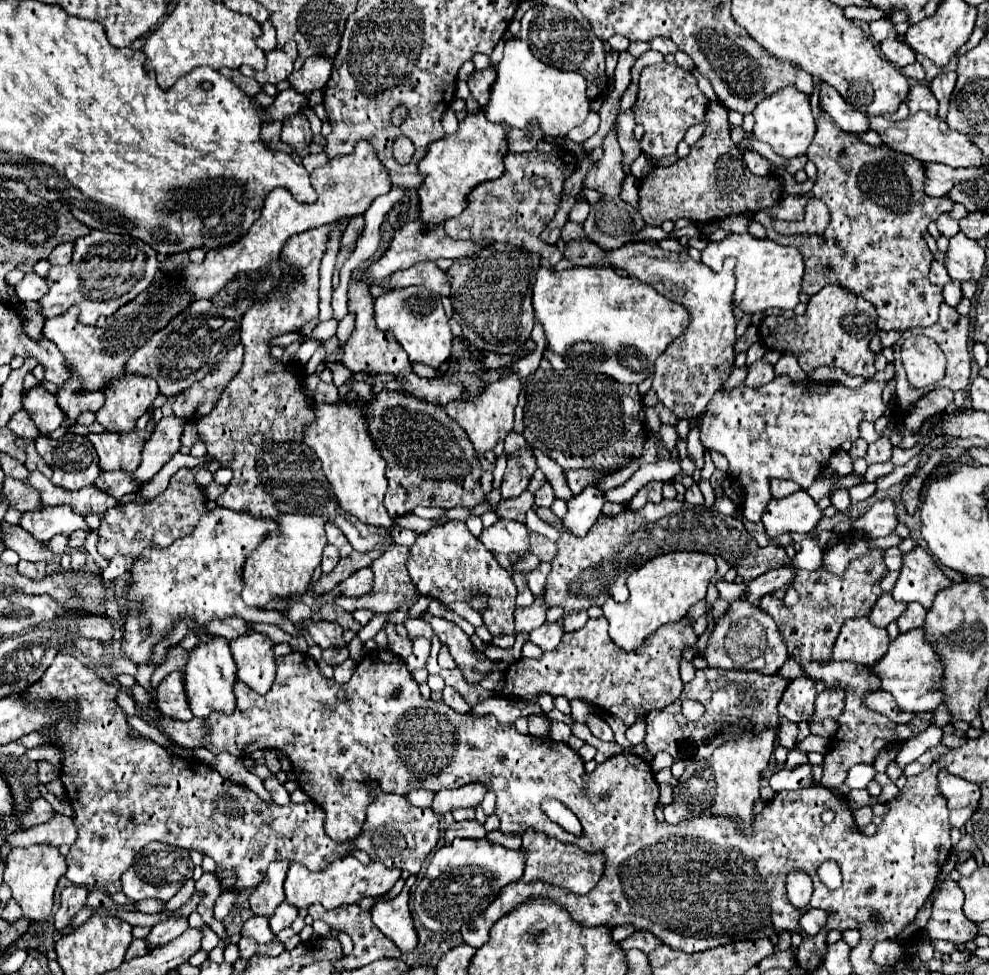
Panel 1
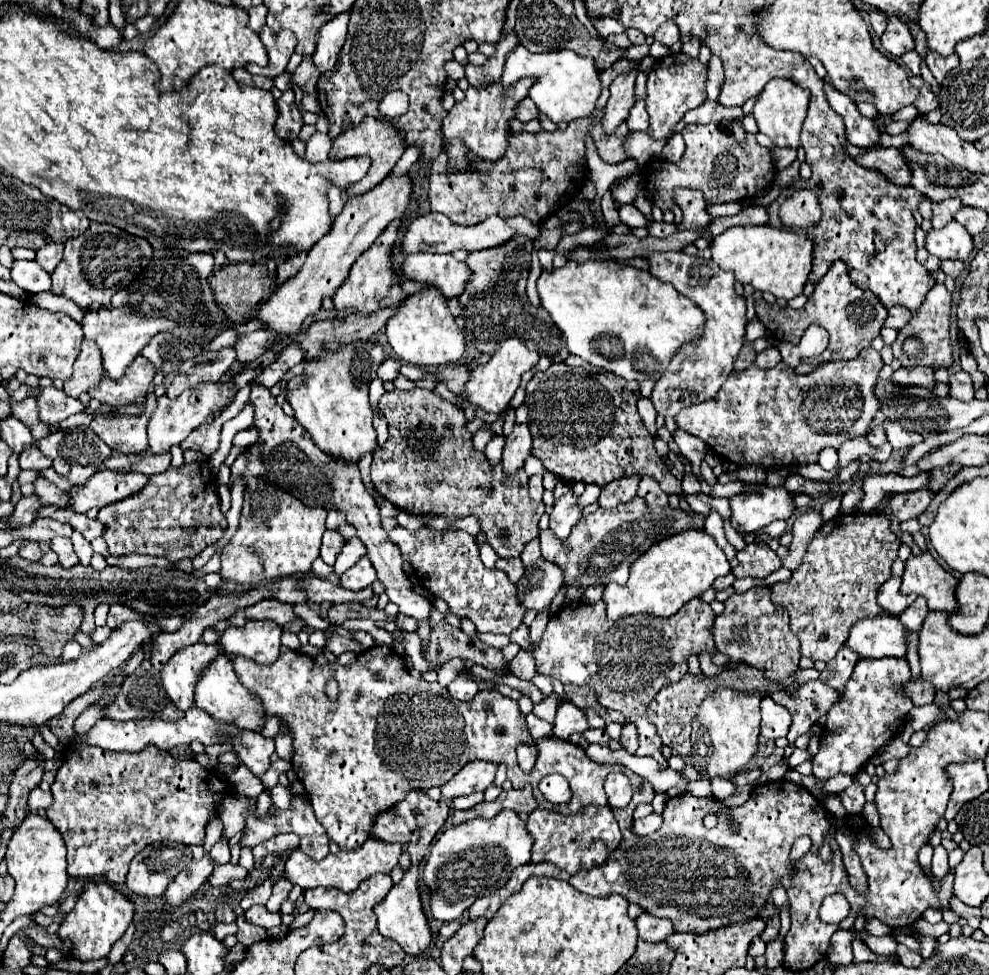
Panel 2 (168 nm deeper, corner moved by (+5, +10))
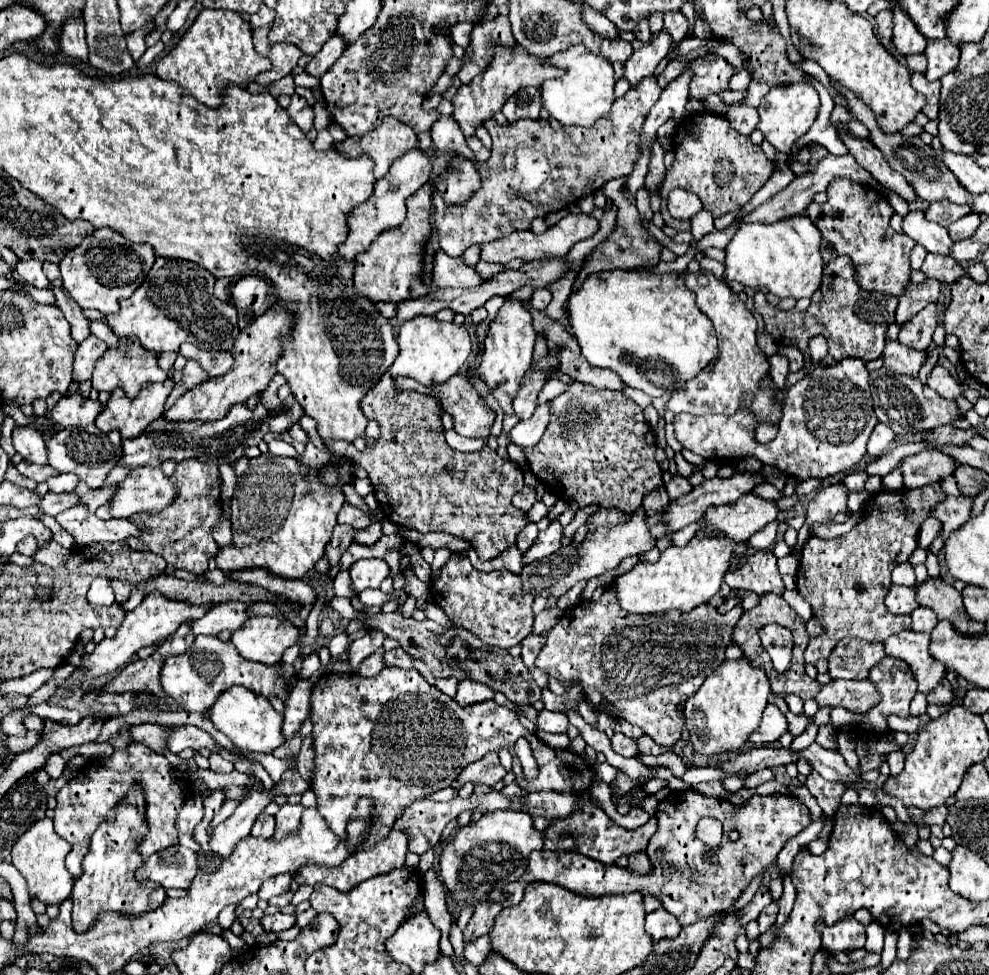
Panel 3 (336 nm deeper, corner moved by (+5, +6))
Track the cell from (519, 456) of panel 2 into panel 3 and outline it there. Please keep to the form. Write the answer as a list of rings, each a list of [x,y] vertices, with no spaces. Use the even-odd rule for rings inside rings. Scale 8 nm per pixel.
[[[538,406],[536,412],[532,414],[532,418],[520,420],[520,422],[508,432],[508,436],[510,436],[510,440],[512,440],[516,446],[528,448],[528,446],[540,442],[548,420],[550,420],[548,406]]]

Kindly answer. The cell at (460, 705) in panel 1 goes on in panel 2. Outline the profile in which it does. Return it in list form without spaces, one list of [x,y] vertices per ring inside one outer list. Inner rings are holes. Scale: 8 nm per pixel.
[[[458,678],[448,686],[450,696],[456,700],[464,700],[464,702],[472,700],[478,694],[478,690],[480,690],[478,684],[474,680],[466,680],[466,678]]]

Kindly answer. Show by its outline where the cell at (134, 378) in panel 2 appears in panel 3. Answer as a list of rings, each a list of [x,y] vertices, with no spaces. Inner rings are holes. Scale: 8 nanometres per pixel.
[[[120,340],[118,350],[108,350],[98,360],[94,374],[92,374],[92,388],[96,388],[98,392],[108,392],[108,394],[112,394],[116,388],[122,388],[128,398],[136,398],[140,388],[146,382],[164,382],[166,378],[168,378],[168,374],[158,368],[154,354],[140,348],[140,344],[136,340]]]

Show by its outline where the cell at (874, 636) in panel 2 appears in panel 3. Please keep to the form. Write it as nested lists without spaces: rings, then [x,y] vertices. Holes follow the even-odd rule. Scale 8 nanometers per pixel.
[[[904,630],[884,640],[886,654],[904,660],[910,666],[918,682],[918,690],[924,694],[934,690],[934,686],[938,686],[940,680],[946,676],[946,672],[942,672],[942,664],[934,664],[934,660],[930,660],[928,646],[930,636],[912,630]]]

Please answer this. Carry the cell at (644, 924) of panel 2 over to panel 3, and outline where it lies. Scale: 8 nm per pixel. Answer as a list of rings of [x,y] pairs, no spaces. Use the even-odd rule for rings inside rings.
[[[658,908],[650,914],[646,914],[644,928],[646,928],[646,934],[652,938],[652,942],[658,942],[664,938],[674,938],[682,930],[678,920],[674,916],[670,916],[670,912],[666,912],[664,908]]]

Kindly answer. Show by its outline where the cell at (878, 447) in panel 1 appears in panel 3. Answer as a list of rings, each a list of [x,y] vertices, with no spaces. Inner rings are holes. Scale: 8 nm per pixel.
[[[878,424],[874,428],[874,432],[870,434],[870,440],[868,440],[868,454],[874,456],[874,458],[880,458],[884,454],[888,454],[888,448],[890,444],[894,442],[894,432],[890,430],[890,426],[886,424]]]

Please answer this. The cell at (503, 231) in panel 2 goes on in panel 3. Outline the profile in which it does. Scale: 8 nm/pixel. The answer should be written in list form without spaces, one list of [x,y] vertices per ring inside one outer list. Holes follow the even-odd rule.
[[[568,214],[564,216],[560,222],[556,222],[554,226],[550,226],[544,234],[534,234],[532,230],[518,230],[502,240],[492,240],[488,244],[480,246],[480,260],[486,262],[510,262],[514,258],[524,258],[524,260],[542,260],[542,258],[552,258],[552,256],[564,256],[568,254],[568,250],[584,240],[590,238],[594,232],[598,230],[598,220],[594,216],[586,216],[586,214]]]

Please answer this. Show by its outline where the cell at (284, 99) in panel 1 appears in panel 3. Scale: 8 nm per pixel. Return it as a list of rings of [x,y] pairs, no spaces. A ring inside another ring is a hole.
[[[334,34],[334,36],[322,46],[322,50],[308,62],[308,66],[304,68],[304,72],[310,74],[310,76],[314,76],[314,78],[320,78],[320,76],[340,58],[340,54],[342,54],[344,48],[346,48],[346,42],[344,42],[338,34]]]

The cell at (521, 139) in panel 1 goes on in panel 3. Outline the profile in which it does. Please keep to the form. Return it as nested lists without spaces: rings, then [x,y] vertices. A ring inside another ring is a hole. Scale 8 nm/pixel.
[[[522,88],[522,92],[516,92],[514,96],[510,96],[506,106],[502,108],[502,114],[508,118],[508,122],[516,122],[522,118],[538,120],[540,118],[538,88]]]

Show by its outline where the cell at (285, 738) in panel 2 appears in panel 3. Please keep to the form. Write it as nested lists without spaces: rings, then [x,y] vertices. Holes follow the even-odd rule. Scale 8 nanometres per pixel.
[[[296,680],[290,686],[290,700],[286,700],[284,712],[284,718],[290,718],[290,732],[284,732],[286,742],[296,736],[296,732],[300,730],[302,722],[310,712],[310,688],[312,688],[310,680]]]

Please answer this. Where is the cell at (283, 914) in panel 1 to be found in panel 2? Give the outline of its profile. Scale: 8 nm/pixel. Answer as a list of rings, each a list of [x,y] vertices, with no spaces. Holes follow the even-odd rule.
[[[280,878],[274,886],[272,886],[272,896],[266,902],[266,908],[270,908],[270,912],[280,912],[280,904],[284,902],[284,898],[288,898],[288,892],[292,890],[290,880]]]

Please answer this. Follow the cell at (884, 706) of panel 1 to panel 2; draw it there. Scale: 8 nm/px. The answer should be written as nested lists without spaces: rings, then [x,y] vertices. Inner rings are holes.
[[[912,680],[910,684],[906,684],[906,692],[908,696],[912,698],[912,702],[916,706],[924,706],[924,704],[930,704],[934,700],[934,688],[930,688],[930,684],[922,682],[922,680]]]

